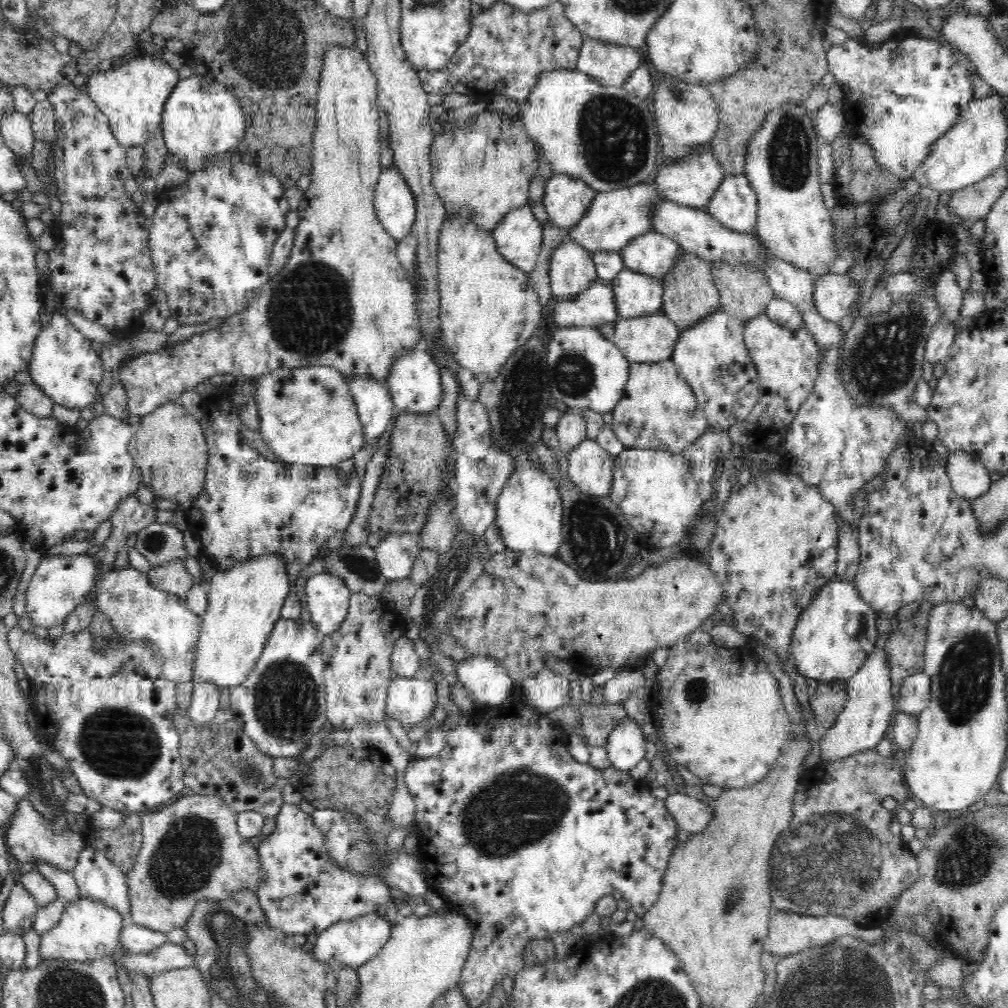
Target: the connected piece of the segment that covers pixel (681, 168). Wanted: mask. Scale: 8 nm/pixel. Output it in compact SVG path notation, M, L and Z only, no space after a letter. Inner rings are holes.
M708 141L706 147L702 147L700 152L688 155L687 158L672 162L662 159L651 179L661 196L682 206L706 208L713 192L719 187L721 180L726 175L713 155L710 144L711 141Z

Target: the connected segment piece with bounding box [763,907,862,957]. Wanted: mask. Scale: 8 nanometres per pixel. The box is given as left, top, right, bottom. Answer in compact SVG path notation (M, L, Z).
M772 907L768 934L764 938L763 950L784 957L806 950L806 948L830 943L840 936L856 936L860 930L862 928L856 924L856 921L843 918L840 915L807 916L787 911L778 911L778 909Z

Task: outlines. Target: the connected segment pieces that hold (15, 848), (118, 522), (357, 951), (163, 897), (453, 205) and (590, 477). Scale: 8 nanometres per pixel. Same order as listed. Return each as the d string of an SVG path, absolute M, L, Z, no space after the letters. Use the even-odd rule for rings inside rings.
M26 798L19 799L17 811L9 821L10 826L6 829L6 844L10 848L9 852L22 864L44 862L72 872L76 868L76 862L82 850L88 844L82 832L63 830L62 824L55 826L55 822L46 820L39 812L36 812Z
M136 494L128 497L109 519L112 525L111 533L93 557L99 574L106 574L108 570L109 572L115 570L116 556L118 556L118 552L128 549L126 545L128 538L156 522L158 510L153 503L141 504Z
M376 913L356 917L353 920L343 921L326 928L318 934L315 945L310 946L310 949L315 959L322 964L328 964L334 969L340 967L357 969L376 956L389 939L392 928L394 926L387 918L379 917Z
M194 793L180 797L158 811L140 814L142 847L136 856L136 864L125 874L128 883L130 922L152 931L168 933L176 928L184 929L200 902L222 902L232 899L233 895L245 889L256 895L259 887L265 882L258 849L250 846L248 839L239 833L236 816L237 813L232 807L220 797L200 796Z
M487 108L476 114L466 124L435 134L430 148L432 184L438 196L443 201L447 214L462 216L469 212L479 230L490 230L510 212L529 202L529 184L534 175L538 175L536 151L539 145L525 131L524 123L517 117L506 114L496 114Z
M584 440L567 452L567 473L584 493L606 496L612 486L615 457L596 440Z

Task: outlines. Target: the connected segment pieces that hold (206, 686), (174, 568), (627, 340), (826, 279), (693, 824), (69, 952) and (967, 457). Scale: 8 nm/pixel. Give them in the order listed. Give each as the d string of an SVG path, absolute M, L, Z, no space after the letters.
M211 682L194 683L191 704L187 709L187 714L191 722L198 728L210 724L220 709L218 702L220 688Z
M174 560L166 566L151 567L148 576L154 588L171 592L182 599L195 585L195 578L186 570L180 560Z
M662 311L628 319L618 319L612 340L630 363L656 363L670 359L680 336L680 330Z
M847 274L822 275L815 277L813 301L819 315L837 322L852 315L862 286L856 286Z
M685 792L669 794L664 801L665 807L670 811L680 829L699 833L711 822L713 812L709 804L692 798Z
M80 897L65 903L58 924L50 931L40 934L40 957L86 962L116 955L121 947L119 938L124 921L123 914L100 901Z
M950 451L945 464L952 490L964 499L976 499L991 487L989 470L980 462L977 454L964 451Z

